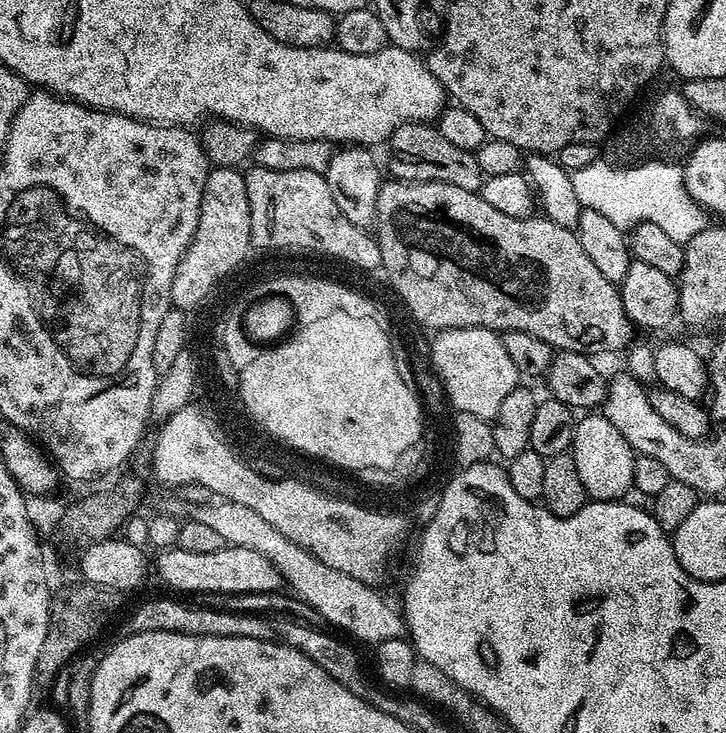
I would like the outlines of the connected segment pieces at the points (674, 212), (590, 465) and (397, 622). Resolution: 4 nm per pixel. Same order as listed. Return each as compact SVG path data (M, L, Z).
M598 158L590 166L571 173L571 178L582 208L606 214L606 218L610 218L610 222L619 228L631 230L642 222L654 222L654 226L662 226L670 238L687 242L706 227L706 213L694 202L694 198L690 198L684 185L684 170L679 163L649 162L609 166Z
M584 414L575 421L570 454L574 458L574 466L578 466L578 475L582 478L582 486L586 486L592 500L620 500L627 492L633 491L634 462L637 453L633 452L630 442L618 434L618 426L607 420L603 414Z
M229 500L212 503L216 504L194 505L190 518L194 522L203 522L212 527L225 545L262 554L262 558L269 560L279 570L281 581L285 585L289 584L326 621L364 642L370 642L369 645L372 646L394 637L403 639L407 635L407 624L403 615L397 609L395 611L376 592L373 585L326 566L314 553L290 542L290 538L286 538L282 530L274 530L274 526L270 526L270 522L266 522L266 518L261 518L255 510L250 510L250 506L238 506L238 502Z

